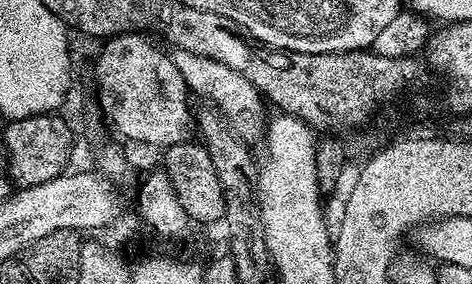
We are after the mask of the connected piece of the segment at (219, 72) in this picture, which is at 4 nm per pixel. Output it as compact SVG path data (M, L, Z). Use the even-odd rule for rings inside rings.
M175 48L172 56L187 90L195 98L203 97L206 100L204 102L220 112L238 137L249 139L248 137L263 136L268 124L268 113L262 110L264 98L256 87L252 87L252 83L248 83L248 79L244 79L244 75L240 75L240 71L232 71L232 67L224 67L224 63L216 63L216 59L208 59L204 55L196 55L184 49Z

